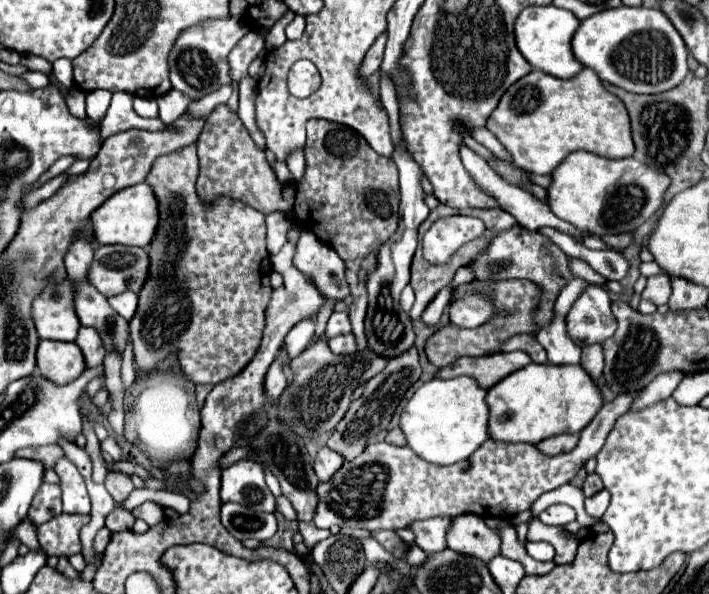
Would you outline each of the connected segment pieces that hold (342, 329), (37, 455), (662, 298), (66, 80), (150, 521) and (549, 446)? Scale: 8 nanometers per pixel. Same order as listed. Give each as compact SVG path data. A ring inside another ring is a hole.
M334 312L326 326L326 340L330 340L332 336L338 336L338 334L350 334L350 330L352 330L352 326L350 326L348 312Z
M34 446L34 448L20 448L16 452L18 458L30 458L30 460L44 460L44 464L48 464L48 468L54 468L56 460L62 456L62 448L60 446Z
M666 274L664 276L652 276L652 278L648 278L648 286L642 292L642 298L654 302L656 306L660 306L660 304L666 304L668 302L670 292L672 292L670 278Z
M60 58L54 64L54 78L64 86L64 88L74 88L74 78L72 78L72 62L68 58Z
M144 502L142 506L138 506L134 510L134 516L142 518L148 526L154 526L156 522L162 520L164 514L162 514L162 506L160 504L156 504L156 502Z
M558 434L558 436L550 436L550 438L542 440L538 444L538 448L548 456L556 456L556 454L562 454L562 452L576 448L576 444L578 444L576 434Z

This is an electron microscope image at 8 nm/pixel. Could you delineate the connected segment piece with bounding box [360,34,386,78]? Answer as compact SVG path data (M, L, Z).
M386 34L384 36L378 36L376 42L366 52L366 58L360 64L360 78L368 78L372 72L376 72L380 68L382 54L384 54L384 46L386 46Z

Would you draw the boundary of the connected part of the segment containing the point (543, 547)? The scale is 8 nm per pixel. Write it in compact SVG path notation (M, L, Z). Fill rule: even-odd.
M526 542L526 550L528 554L534 558L534 560L546 560L550 562L554 558L554 548L548 544L548 542Z

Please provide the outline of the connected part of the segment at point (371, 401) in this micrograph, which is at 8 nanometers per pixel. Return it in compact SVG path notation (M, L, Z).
M412 346L408 352L404 352L402 356L394 356L388 366L384 368L384 372L380 372L378 376L374 376L366 388L364 394L352 402L350 410L346 412L344 420L336 426L334 434L328 438L328 448L336 448L336 452L344 454L346 460L354 460L368 444L370 434L378 434L380 430L386 430L386 426L390 424L400 400L404 398L406 390L420 380L422 376L422 366L420 366L420 356L418 356L418 348Z

